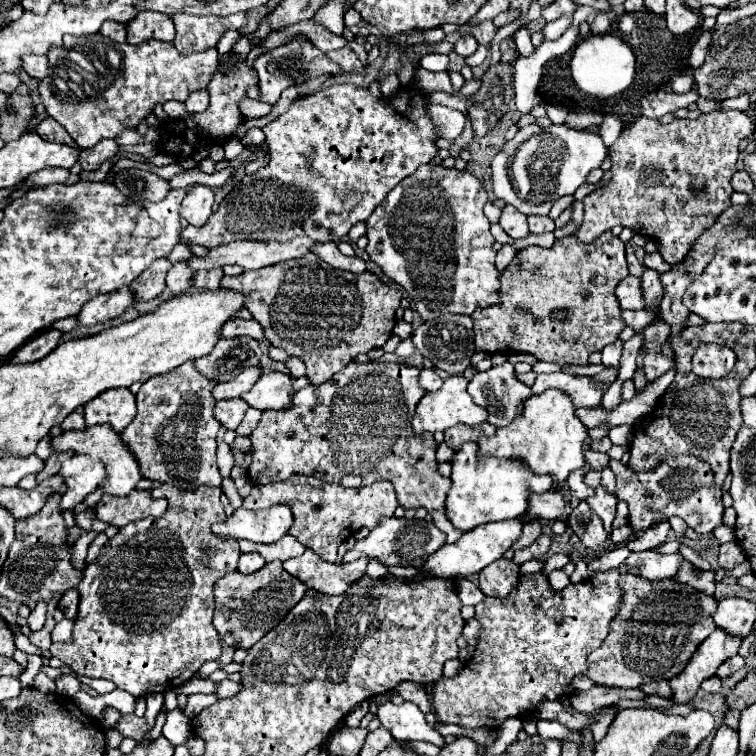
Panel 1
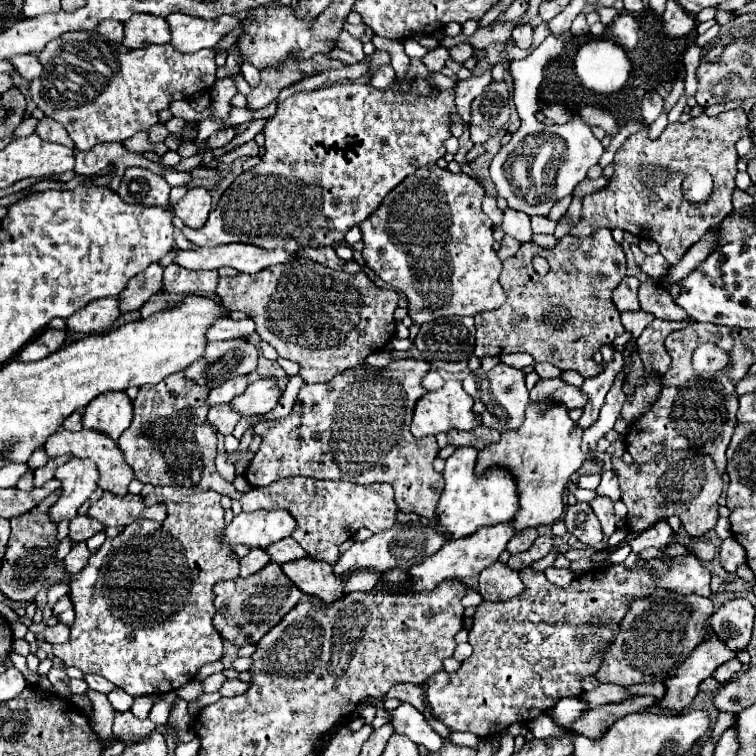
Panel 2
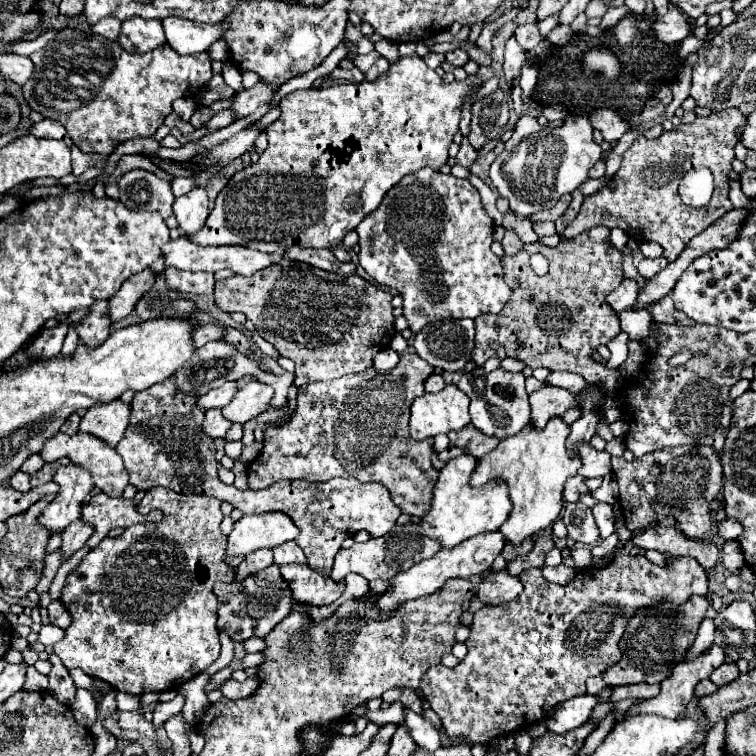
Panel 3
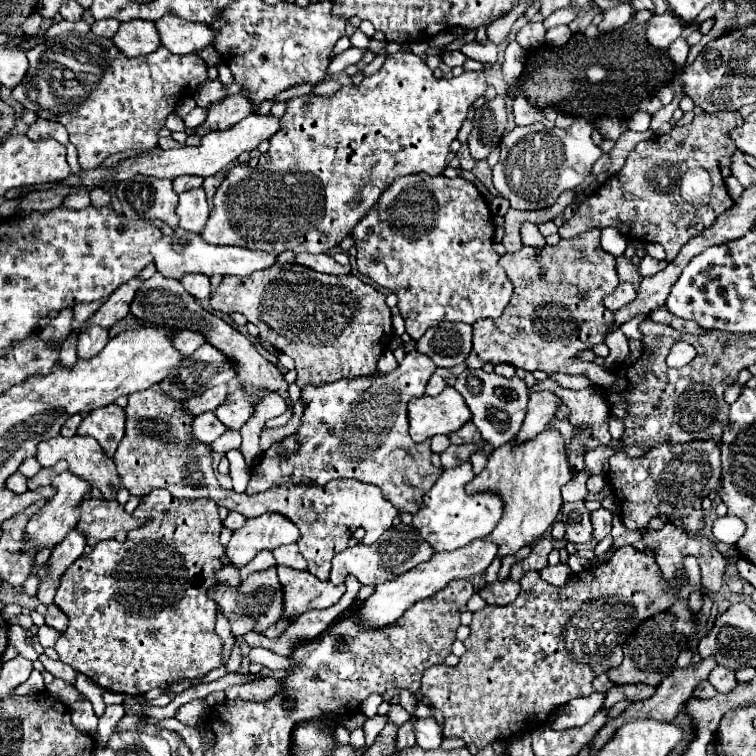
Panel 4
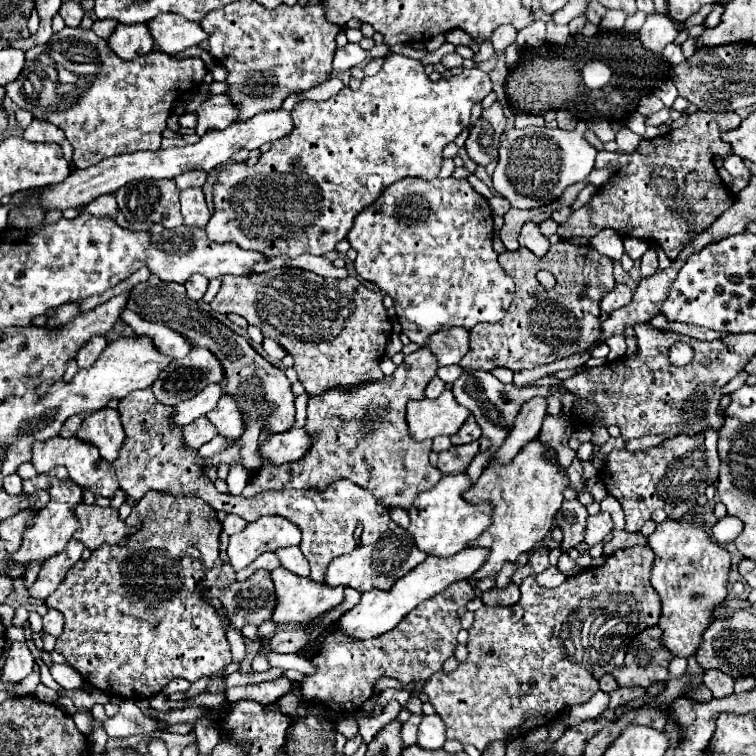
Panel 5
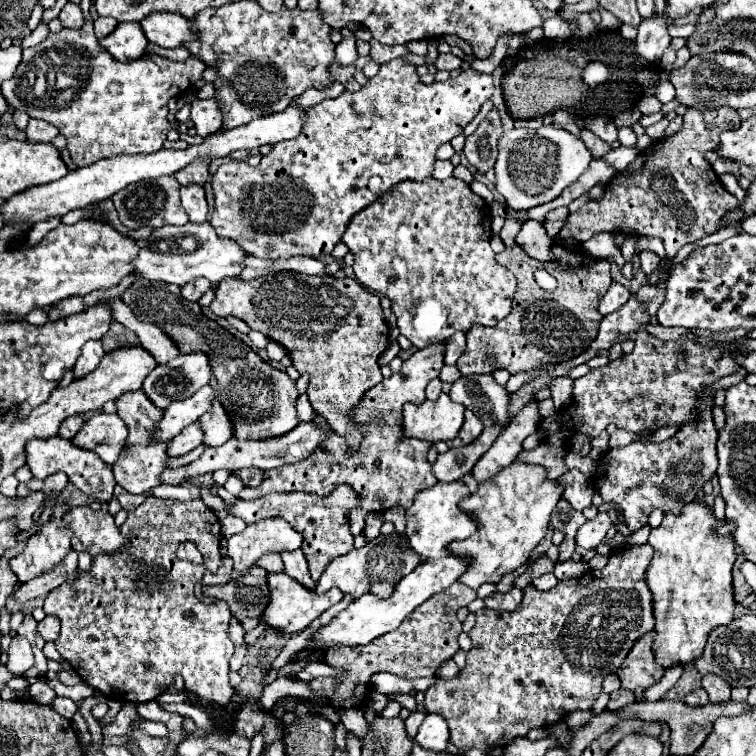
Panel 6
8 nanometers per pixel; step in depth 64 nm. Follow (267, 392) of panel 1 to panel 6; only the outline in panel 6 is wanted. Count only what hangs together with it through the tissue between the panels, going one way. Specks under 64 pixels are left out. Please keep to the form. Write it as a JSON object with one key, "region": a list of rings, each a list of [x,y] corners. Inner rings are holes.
{"region":[[[214,400],[210,412],[198,418],[198,424],[204,432],[202,444],[206,446],[222,446],[226,440],[232,438],[232,420],[218,400]]]}

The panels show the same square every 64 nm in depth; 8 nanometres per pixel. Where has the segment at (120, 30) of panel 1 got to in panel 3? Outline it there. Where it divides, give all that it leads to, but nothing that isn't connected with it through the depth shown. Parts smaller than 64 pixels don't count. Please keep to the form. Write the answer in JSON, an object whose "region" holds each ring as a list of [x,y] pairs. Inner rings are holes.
{"region":[[[104,18],[104,20],[100,20],[100,22],[96,22],[92,26],[92,32],[100,34],[100,36],[104,36],[108,40],[116,40],[118,34],[120,34],[120,24],[122,22],[116,20],[116,18]]]}

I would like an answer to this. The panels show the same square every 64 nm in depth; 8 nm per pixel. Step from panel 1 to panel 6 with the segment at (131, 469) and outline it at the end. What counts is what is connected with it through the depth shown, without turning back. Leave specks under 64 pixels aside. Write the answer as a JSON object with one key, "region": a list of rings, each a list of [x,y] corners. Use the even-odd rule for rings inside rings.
{"region":[[[52,436],[48,440],[30,440],[26,444],[26,464],[32,470],[34,478],[38,478],[38,480],[44,480],[46,476],[50,476],[54,472],[64,472],[68,476],[68,480],[78,490],[88,494],[90,498],[94,498],[98,502],[110,502],[112,500],[112,490],[116,486],[114,476],[112,476],[112,466],[104,464],[94,452],[80,450],[72,442],[68,442],[60,436]]]}

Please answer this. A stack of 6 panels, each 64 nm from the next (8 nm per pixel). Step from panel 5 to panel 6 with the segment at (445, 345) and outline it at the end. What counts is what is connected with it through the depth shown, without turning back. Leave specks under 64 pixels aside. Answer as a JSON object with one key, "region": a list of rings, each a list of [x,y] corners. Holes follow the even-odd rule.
{"region":[[[464,332],[452,334],[452,338],[446,342],[444,364],[456,364],[456,360],[462,356],[464,348],[466,348],[466,336],[464,336]]]}

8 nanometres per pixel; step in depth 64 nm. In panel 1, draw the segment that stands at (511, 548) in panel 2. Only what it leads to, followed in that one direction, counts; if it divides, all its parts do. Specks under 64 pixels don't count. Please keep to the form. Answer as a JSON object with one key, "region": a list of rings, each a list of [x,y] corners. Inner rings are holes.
{"region":[[[528,522],[528,524],[524,524],[522,536],[512,544],[512,550],[522,550],[522,548],[526,548],[526,546],[532,544],[540,534],[542,534],[540,522]]]}

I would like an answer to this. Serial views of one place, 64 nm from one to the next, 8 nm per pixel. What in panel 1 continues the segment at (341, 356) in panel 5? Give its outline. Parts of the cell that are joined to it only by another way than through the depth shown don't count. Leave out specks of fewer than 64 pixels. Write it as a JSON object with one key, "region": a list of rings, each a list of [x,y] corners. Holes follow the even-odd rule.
{"region":[[[314,254],[232,278],[224,276],[220,286],[246,296],[246,308],[260,322],[264,338],[288,356],[304,360],[310,384],[324,384],[358,354],[382,348],[392,336],[394,312],[402,300],[402,292],[380,282],[378,276],[336,270]]]}

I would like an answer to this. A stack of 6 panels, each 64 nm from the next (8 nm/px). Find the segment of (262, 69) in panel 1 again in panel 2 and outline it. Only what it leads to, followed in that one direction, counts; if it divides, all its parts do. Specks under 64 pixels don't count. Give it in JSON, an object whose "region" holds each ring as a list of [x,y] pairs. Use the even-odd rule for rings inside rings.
{"region":[[[316,54],[312,60],[288,60],[288,62],[284,62],[284,66],[262,70],[260,84],[256,88],[252,88],[252,92],[246,96],[246,108],[252,112],[266,108],[274,98],[278,98],[282,88],[292,86],[292,84],[300,82],[302,78],[312,76],[316,72],[330,70],[330,66],[328,66],[330,62],[334,62],[334,60],[330,60],[328,56]]]}

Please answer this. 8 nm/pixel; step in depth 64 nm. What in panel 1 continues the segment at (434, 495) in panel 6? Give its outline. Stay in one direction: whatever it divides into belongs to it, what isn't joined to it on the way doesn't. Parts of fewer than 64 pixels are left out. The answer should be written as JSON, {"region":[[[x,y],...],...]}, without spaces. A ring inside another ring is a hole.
{"region":[[[466,443],[450,460],[452,464],[452,486],[446,496],[446,518],[460,532],[470,532],[472,528],[486,522],[500,522],[518,518],[526,510],[528,492],[542,494],[552,486],[550,476],[532,474],[522,462],[506,458],[480,458],[478,444]]]}

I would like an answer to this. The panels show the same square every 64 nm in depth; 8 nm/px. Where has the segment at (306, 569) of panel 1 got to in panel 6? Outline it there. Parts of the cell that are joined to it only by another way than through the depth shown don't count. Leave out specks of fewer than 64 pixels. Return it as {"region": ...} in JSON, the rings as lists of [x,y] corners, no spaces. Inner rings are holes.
{"region":[[[286,572],[268,574],[268,590],[270,590],[270,602],[264,610],[264,616],[260,618],[266,622],[272,630],[280,632],[282,636],[292,636],[296,632],[302,632],[310,622],[314,622],[324,610],[338,604],[342,600],[340,590],[332,588],[326,594],[318,596],[314,590],[306,590],[302,584],[298,584],[294,578],[290,578]]]}

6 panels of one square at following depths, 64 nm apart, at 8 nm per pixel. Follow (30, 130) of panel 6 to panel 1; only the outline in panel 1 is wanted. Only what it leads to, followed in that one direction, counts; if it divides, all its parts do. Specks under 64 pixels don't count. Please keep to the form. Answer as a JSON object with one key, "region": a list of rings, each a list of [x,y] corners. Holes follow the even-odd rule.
{"region":[[[44,118],[44,120],[38,124],[36,132],[38,132],[44,140],[48,140],[48,142],[58,142],[58,144],[74,146],[74,140],[68,136],[68,132],[66,132],[54,118]]]}

